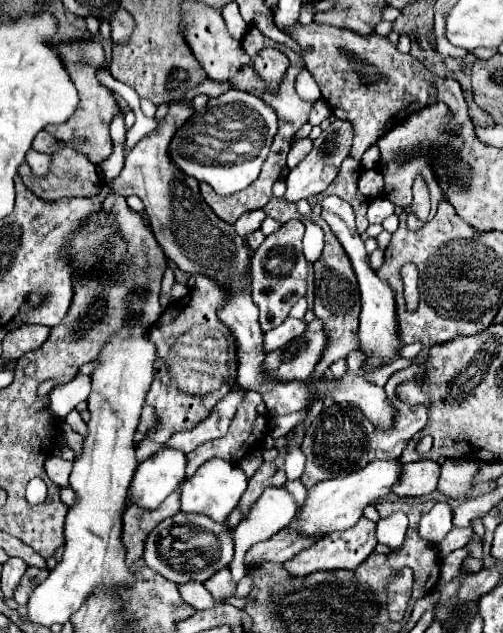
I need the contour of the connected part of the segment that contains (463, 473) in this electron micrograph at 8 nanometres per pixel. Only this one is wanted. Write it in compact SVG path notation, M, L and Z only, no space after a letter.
M446 459L438 483L438 493L450 501L468 499L468 493L474 487L474 477L480 473L480 465L474 459L460 459L458 463L460 465L454 465L452 459Z

